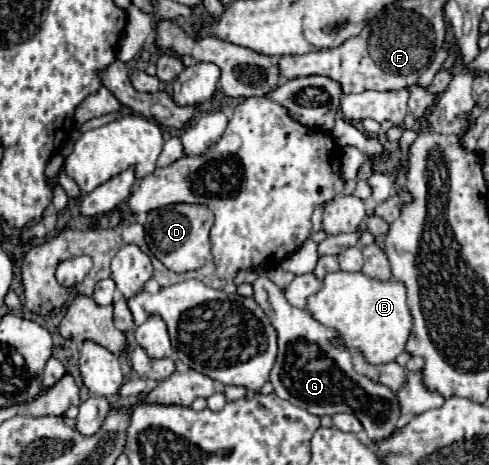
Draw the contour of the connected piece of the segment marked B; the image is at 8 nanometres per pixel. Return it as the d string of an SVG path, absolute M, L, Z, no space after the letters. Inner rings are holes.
M335 271L325 275L323 287L307 299L305 311L309 311L309 315L321 325L339 331L339 337L333 339L337 347L363 353L371 365L395 361L395 357L403 353L405 341L411 333L405 285L399 281L375 281L363 273Z

